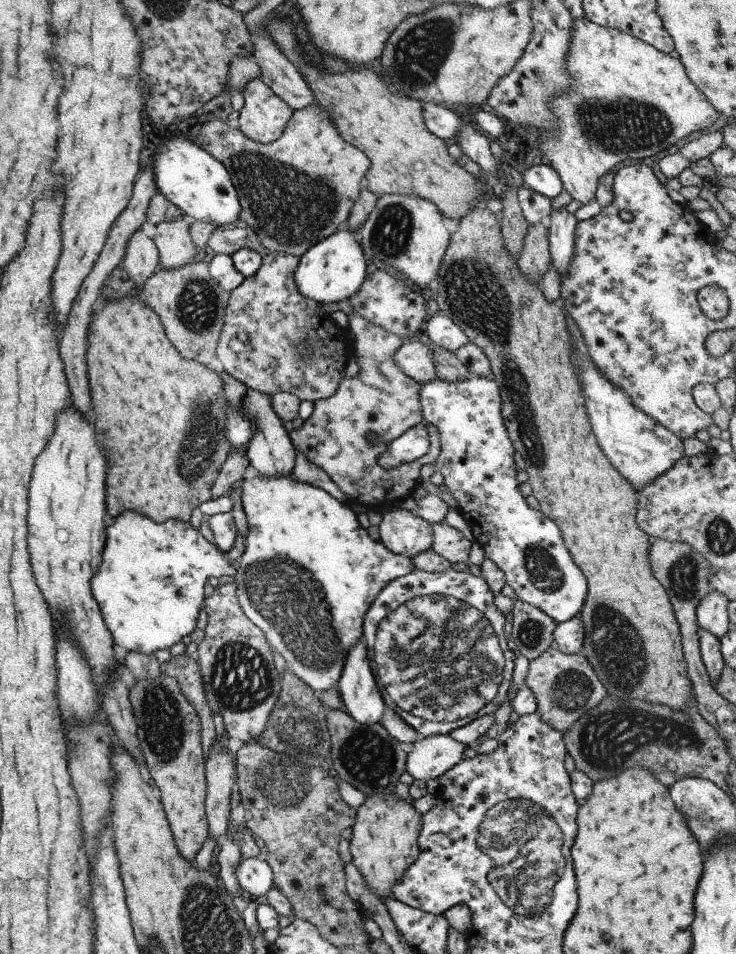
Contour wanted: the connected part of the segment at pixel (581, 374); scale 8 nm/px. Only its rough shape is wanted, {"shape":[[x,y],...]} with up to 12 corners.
{"shape":[[565,313],[571,364],[599,448],[636,490],[682,441],[593,366]]}

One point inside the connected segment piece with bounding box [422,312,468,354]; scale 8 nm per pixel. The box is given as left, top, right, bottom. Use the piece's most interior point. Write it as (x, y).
(441, 332)

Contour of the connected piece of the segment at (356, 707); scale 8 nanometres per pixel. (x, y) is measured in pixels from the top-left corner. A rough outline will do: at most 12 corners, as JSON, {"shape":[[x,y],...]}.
{"shape":[[367,648],[347,652],[336,688],[357,724],[381,724],[385,706]]}

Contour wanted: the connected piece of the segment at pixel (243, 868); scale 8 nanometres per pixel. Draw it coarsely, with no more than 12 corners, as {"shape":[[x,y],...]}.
{"shape":[[243,858],[235,878],[253,900],[274,887],[263,858]]}

